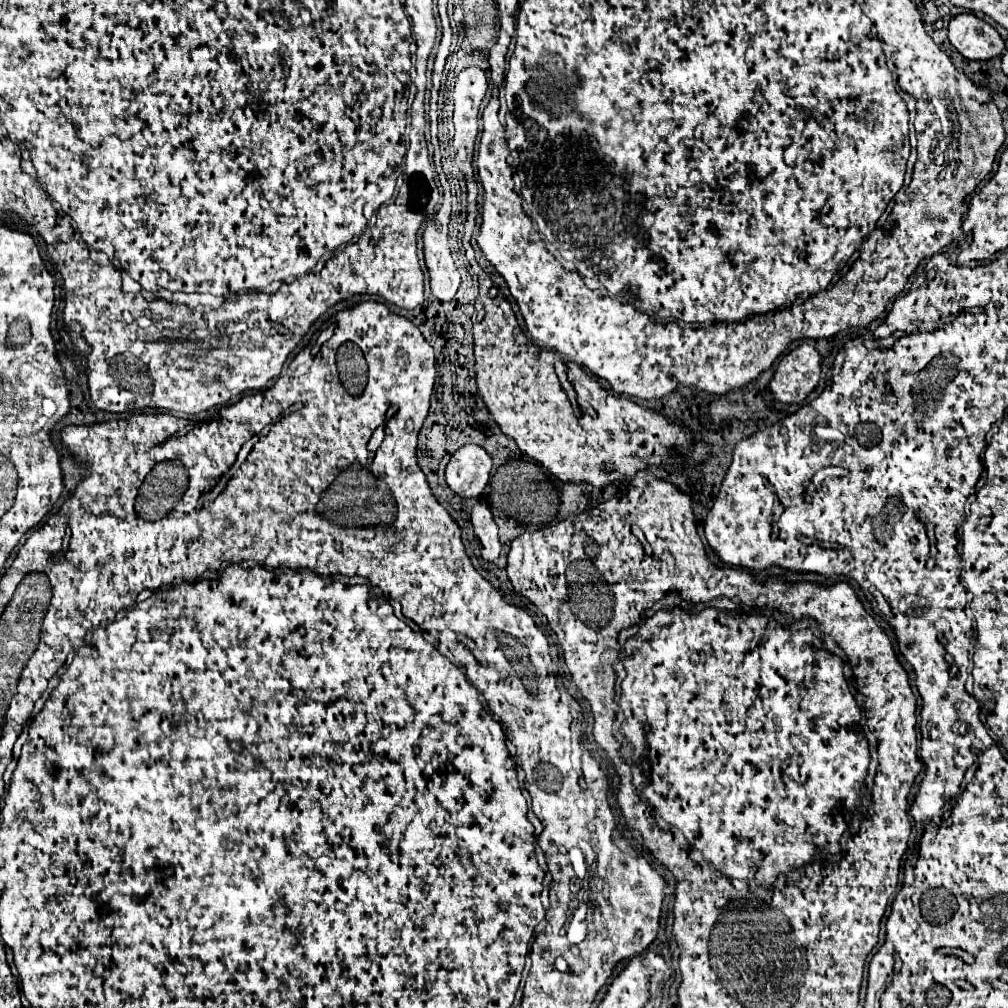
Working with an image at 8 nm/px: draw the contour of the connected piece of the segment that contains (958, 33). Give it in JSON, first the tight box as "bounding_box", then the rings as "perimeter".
{"bounding_box":[948,13,1004,61],"perimeter":[[[958,13],[950,19],[948,39],[958,53],[974,61],[992,59],[1004,51],[1004,39],[1000,33],[974,13]]]}

